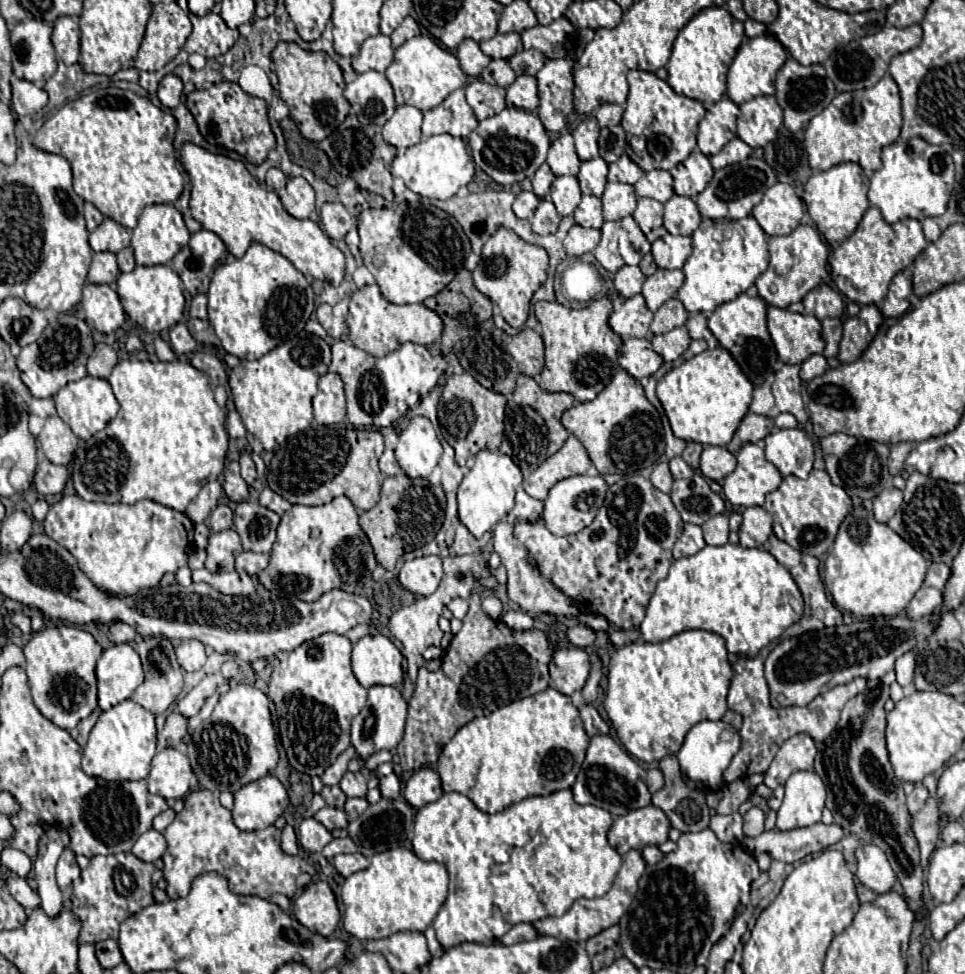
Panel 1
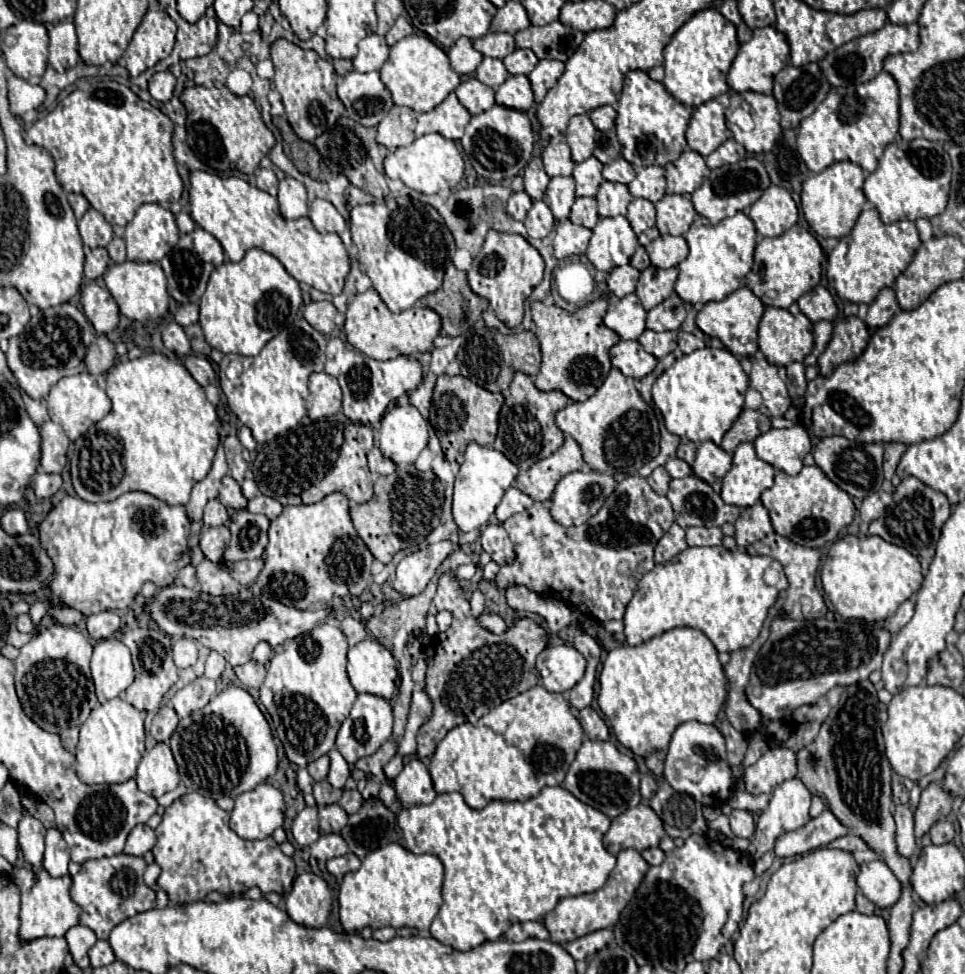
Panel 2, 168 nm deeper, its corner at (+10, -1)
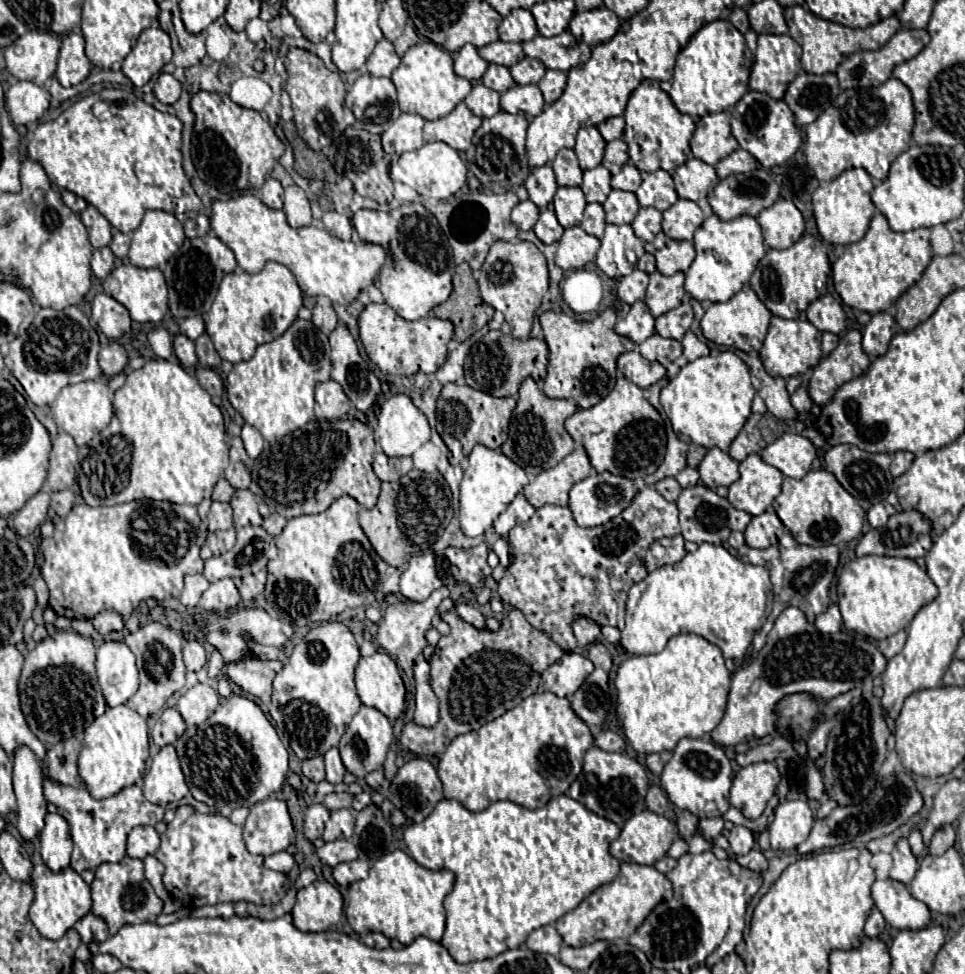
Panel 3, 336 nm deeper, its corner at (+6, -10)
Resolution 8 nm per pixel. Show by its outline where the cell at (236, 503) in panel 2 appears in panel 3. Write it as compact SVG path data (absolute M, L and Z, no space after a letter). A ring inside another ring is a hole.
M238 489L230 501L230 507L234 509L234 525L260 525L262 523L254 495L248 489Z

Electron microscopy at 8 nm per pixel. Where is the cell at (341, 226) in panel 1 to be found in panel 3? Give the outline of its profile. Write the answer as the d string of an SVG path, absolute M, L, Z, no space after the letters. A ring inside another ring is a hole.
M328 211L322 215L322 225L330 235L334 235L338 239L352 237L352 221L346 215L340 215L336 211Z

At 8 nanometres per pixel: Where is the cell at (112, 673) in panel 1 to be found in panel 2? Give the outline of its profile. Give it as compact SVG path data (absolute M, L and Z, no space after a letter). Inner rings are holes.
M118 636L100 640L92 654L92 678L100 702L116 698L134 682L134 666L130 650Z

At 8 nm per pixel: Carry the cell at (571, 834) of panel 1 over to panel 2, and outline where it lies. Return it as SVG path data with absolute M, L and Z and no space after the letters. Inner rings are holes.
M562 786L544 788L526 802L492 800L482 810L470 808L458 792L438 794L428 806L404 808L398 816L398 826L410 852L436 854L444 864L444 904L430 926L430 934L460 952L468 952L486 940L502 938L516 922L542 920L562 898L600 890L616 866L616 856L602 846L610 818L580 802Z

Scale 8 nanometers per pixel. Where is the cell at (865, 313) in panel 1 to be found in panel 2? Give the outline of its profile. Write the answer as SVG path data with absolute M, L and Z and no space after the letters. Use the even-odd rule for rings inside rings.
M850 318L836 322L832 340L830 340L826 352L818 358L820 376L828 376L828 374L832 374L832 370L836 366L856 360L864 352L866 344L868 344L868 336L866 336L864 322L860 322L860 320L852 322Z

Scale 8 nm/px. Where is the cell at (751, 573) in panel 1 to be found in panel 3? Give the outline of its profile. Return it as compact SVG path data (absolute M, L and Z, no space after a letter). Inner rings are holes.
M702 543L694 553L674 565L658 567L646 579L636 583L628 593L626 627L622 629L620 645L632 655L660 653L672 635L694 633L720 647L726 659L744 659L750 651L752 637L762 629L772 611L772 581L766 567L756 567L730 555L722 545Z

